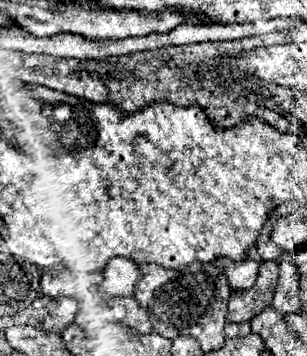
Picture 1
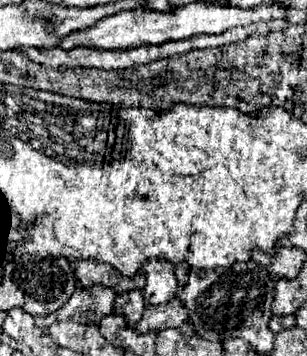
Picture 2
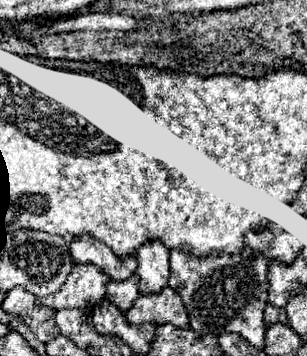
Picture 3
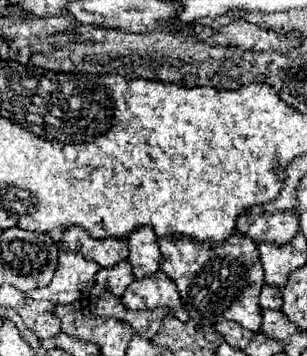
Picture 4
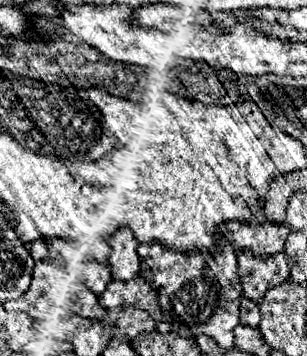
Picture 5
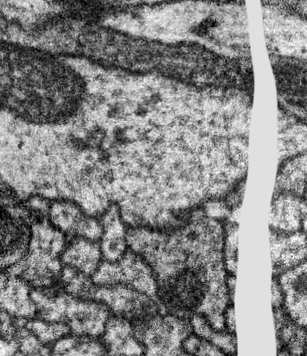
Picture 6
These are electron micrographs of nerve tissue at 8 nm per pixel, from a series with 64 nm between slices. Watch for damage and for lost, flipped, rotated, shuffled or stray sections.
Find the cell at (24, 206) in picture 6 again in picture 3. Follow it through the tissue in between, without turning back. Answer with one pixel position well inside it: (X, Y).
(84, 288)

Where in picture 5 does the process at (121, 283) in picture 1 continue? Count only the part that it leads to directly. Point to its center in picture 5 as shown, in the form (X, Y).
(124, 264)

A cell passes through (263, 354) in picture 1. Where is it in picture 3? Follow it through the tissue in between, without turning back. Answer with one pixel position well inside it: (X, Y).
(281, 342)

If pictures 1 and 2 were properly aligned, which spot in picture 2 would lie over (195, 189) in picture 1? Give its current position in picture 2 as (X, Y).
(230, 192)

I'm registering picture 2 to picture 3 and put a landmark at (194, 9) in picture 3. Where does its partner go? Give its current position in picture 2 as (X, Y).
(181, 37)

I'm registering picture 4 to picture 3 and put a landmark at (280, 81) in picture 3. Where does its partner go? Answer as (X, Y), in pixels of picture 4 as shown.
(253, 97)

